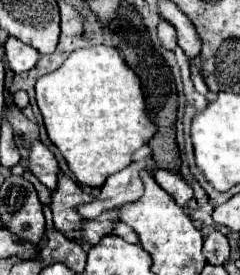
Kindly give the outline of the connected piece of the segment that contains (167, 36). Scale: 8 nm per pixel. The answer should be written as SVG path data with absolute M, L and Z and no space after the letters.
M164 19L158 23L158 39L160 39L160 43L162 43L164 49L168 49L168 51L176 49L176 31Z

